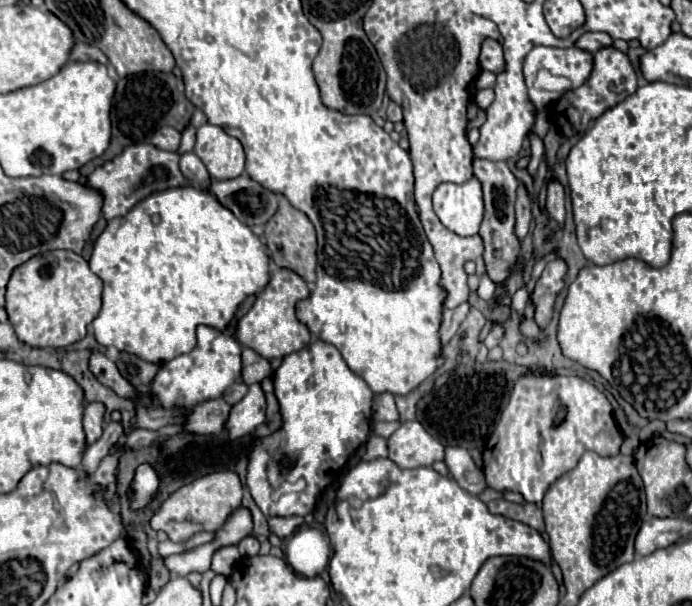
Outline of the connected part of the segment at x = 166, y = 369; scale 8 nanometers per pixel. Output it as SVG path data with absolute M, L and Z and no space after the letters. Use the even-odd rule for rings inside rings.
M200 326L196 332L198 332L196 348L188 354L182 354L162 364L154 378L152 392L158 396L158 404L162 408L172 406L192 408L202 400L220 398L222 392L240 378L240 344L230 334L222 334L208 326Z

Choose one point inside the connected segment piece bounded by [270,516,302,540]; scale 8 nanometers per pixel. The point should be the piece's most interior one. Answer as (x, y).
(287, 525)

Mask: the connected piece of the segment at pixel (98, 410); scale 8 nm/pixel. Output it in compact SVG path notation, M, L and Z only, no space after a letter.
M88 404L84 410L84 434L86 434L86 446L94 444L102 434L102 420L104 420L104 406L100 404Z

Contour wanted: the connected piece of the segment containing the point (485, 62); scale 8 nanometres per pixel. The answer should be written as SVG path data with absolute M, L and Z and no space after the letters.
M484 40L482 44L482 54L480 54L480 66L482 70L490 70L494 74L504 72L506 60L504 60L504 50L502 44L496 40Z

